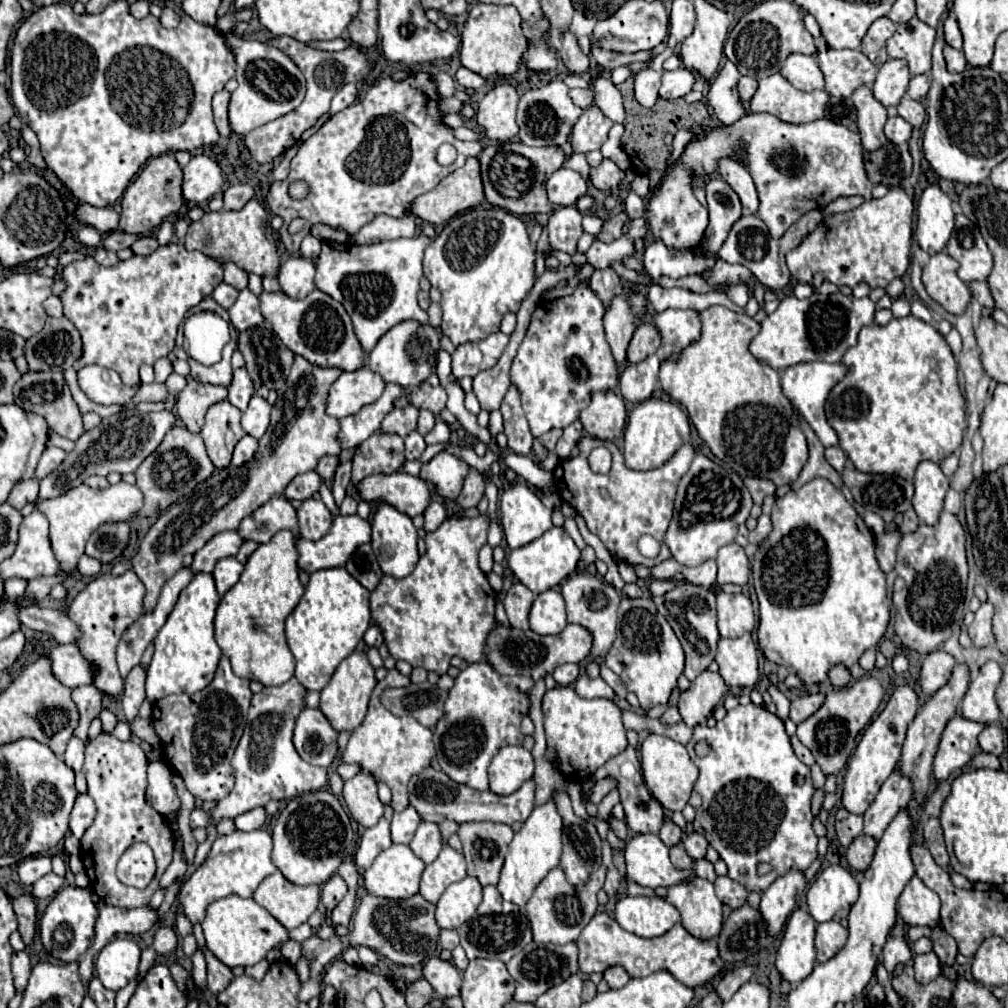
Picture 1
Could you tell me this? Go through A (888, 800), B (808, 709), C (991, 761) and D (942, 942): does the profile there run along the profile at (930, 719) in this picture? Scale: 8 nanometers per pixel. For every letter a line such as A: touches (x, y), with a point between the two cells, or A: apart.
A: touches (908, 780)
B: apart
C: apart
D: apart

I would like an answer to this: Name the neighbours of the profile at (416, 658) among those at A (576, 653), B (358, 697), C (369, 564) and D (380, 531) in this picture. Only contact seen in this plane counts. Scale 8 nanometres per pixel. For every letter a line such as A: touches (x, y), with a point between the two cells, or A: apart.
A: touches (485, 645)
B: apart
C: touches (377, 584)
D: touches (403, 576)

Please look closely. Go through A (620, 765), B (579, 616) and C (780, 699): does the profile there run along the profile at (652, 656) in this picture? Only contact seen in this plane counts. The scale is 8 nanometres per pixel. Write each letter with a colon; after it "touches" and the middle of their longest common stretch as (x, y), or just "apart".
A: apart
B: touches (612, 645)
C: apart

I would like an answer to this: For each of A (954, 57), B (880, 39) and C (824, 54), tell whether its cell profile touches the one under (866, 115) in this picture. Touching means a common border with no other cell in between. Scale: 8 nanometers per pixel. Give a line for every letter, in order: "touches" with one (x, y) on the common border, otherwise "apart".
A: apart
B: apart
C: touches (859, 87)

